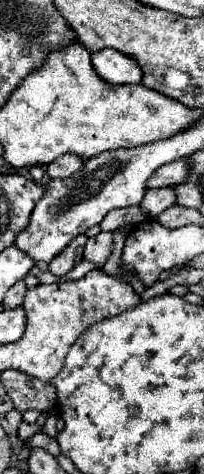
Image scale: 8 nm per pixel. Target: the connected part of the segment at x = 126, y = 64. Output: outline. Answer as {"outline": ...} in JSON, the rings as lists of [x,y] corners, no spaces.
{"outline":[[[104,48],[92,54],[94,70],[110,84],[140,84],[142,70],[138,64],[130,60],[130,56],[122,56],[122,52],[114,48]]]}

